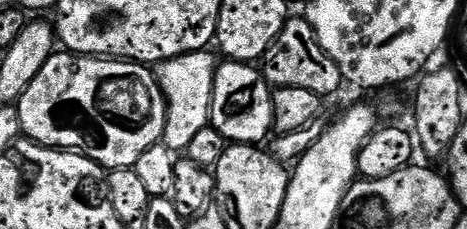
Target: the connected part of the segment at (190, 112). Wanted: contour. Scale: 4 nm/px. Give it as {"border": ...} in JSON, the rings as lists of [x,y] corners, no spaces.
{"border":[[[209,50],[193,51],[155,66],[154,72],[166,101],[165,131],[162,140],[175,153],[183,152],[200,130],[209,126],[212,89],[218,59]]]}

